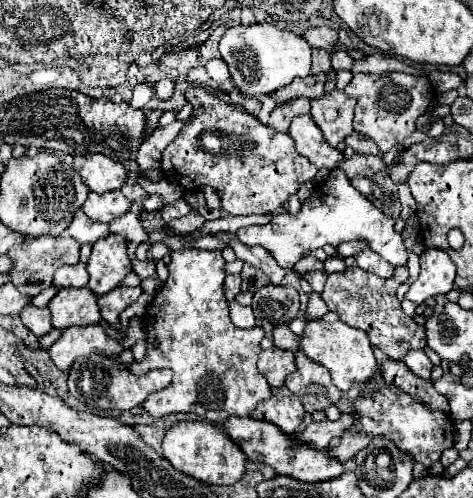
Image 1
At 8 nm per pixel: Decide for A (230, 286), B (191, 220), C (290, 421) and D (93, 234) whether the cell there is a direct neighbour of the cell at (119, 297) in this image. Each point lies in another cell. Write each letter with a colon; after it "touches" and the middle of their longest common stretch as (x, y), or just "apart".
A: apart
B: apart
C: apart
D: apart

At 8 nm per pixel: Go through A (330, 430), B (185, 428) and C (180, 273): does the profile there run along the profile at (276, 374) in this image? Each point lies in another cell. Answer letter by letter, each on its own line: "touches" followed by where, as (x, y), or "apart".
A: apart
B: apart
C: touches (260, 371)

